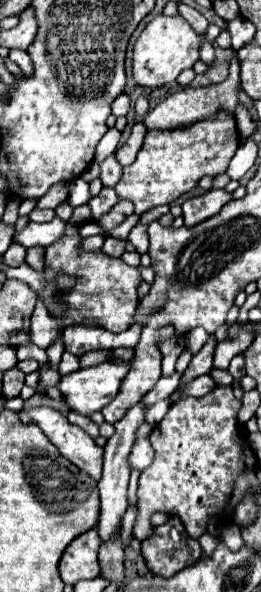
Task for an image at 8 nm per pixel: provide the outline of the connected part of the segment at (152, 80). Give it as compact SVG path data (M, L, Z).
M156 16L140 34L140 38L134 44L134 56L132 56L132 76L138 86L150 86L158 88L164 84L170 84L178 78L178 74L186 68L192 68L198 60L198 46L200 42L214 42L216 36L222 32L220 26L210 24L208 32L204 36L198 36L192 26L182 16Z

